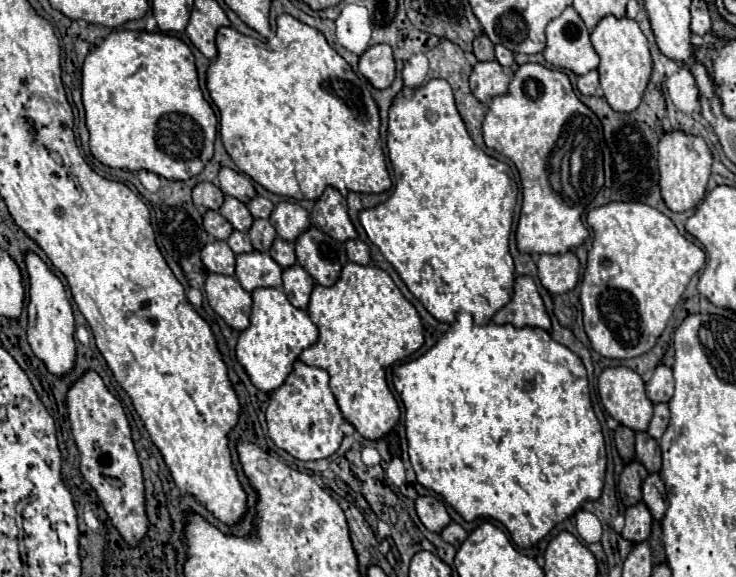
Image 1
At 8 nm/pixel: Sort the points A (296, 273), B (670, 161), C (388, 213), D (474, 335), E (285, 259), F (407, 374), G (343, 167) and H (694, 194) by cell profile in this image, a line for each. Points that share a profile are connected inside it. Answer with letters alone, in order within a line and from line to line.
A
B H
C
D F
E
G

